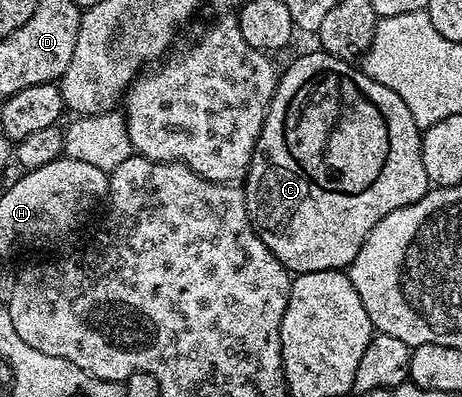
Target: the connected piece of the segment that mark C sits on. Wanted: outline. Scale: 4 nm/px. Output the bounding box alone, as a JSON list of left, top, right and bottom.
[242,50,430,274]

